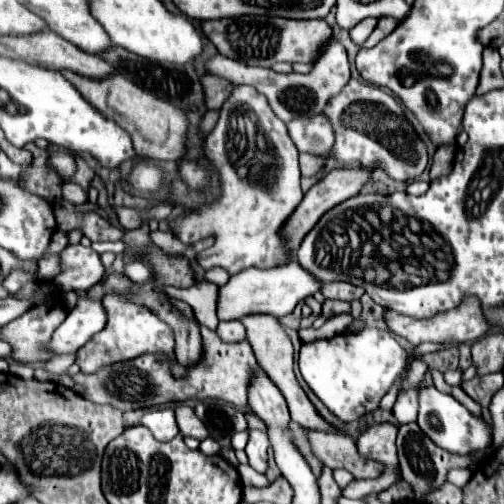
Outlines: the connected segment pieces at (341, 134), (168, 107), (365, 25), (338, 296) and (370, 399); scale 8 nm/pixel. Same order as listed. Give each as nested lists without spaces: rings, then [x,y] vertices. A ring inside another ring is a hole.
[[[351,78],[345,88],[331,96],[321,112],[333,126],[335,144],[321,158],[335,158],[341,166],[375,166],[393,180],[415,180],[427,168],[427,144],[405,118],[405,110],[385,90]]]
[[[63,74],[63,76],[69,78],[69,82],[75,82],[77,90],[81,90],[81,94],[85,94],[85,98],[89,98],[89,102],[97,106],[97,110],[101,110],[103,114],[107,114],[107,118],[117,120],[119,126],[129,130],[139,156],[153,160],[171,160],[171,162],[177,162],[185,156],[189,120],[179,106],[161,100],[149,94],[147,90],[141,90],[137,84],[129,82],[121,74],[105,78],[105,82],[89,82],[89,78],[77,78],[77,74]]]
[[[365,18],[365,20],[361,20],[357,26],[353,26],[353,28],[349,30],[351,40],[353,40],[357,46],[361,46],[361,42],[365,42],[367,36],[373,32],[373,26],[375,26],[375,24],[377,24],[377,18]]]
[[[333,282],[333,284],[325,284],[321,288],[321,294],[327,298],[327,300],[345,300],[345,302],[353,302],[353,300],[359,300],[361,294],[365,290],[361,290],[359,286],[353,286],[349,282]]]
[[[365,328],[357,334],[341,332],[329,340],[303,344],[297,362],[303,380],[315,396],[343,424],[351,424],[379,408],[379,400],[393,386],[399,370],[407,368],[407,358],[409,354],[397,344],[387,328]]]

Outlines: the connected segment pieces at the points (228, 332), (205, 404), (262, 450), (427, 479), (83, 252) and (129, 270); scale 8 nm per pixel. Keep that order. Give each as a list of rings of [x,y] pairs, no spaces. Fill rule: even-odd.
[[[231,320],[231,322],[219,322],[217,326],[217,336],[223,342],[243,342],[245,340],[245,328],[241,326],[241,322]]]
[[[201,400],[193,410],[207,426],[209,436],[215,442],[219,442],[221,446],[219,454],[237,468],[239,462],[235,458],[235,452],[231,450],[231,436],[233,430],[247,430],[245,414],[225,400]]]
[[[249,430],[249,442],[247,442],[247,456],[249,456],[249,466],[255,468],[257,472],[265,472],[267,468],[267,434],[261,430]]]
[[[409,422],[405,426],[399,426],[399,434],[397,434],[397,456],[399,456],[399,466],[401,466],[401,474],[403,478],[413,486],[415,490],[415,500],[423,500],[427,492],[437,490],[439,486],[445,484],[445,474],[449,468],[475,468],[471,466],[467,456],[461,454],[451,454],[443,448],[439,448],[429,436],[425,436],[421,432],[421,428],[417,426],[417,422]]]
[[[81,244],[71,246],[60,256],[61,274],[55,278],[55,284],[69,292],[69,290],[89,290],[91,286],[101,282],[105,274],[99,254],[91,248]]]
[[[133,261],[125,267],[126,275],[137,284],[148,283],[151,281],[149,269],[138,261]]]

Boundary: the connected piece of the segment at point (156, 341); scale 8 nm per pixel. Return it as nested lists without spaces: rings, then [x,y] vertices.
[[[107,292],[103,302],[105,302],[105,310],[109,312],[109,322],[107,322],[105,330],[101,330],[101,334],[95,334],[77,352],[77,364],[83,374],[95,374],[101,368],[113,366],[117,362],[127,362],[127,360],[139,358],[143,354],[165,354],[169,360],[175,360],[171,374],[175,378],[185,376],[187,370],[175,358],[175,334],[167,322],[163,322],[147,306],[133,302],[127,292]]]

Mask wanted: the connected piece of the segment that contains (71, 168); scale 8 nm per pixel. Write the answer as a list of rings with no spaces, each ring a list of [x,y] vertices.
[[[69,152],[51,154],[51,166],[59,176],[71,176],[75,172],[75,158]]]

